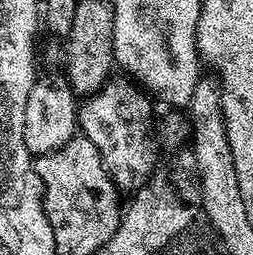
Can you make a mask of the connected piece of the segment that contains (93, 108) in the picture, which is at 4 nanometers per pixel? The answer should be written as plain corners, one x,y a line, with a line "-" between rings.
111,77
106,80
106,84
97,91
96,94
89,96
79,106
78,108
78,125
81,131
81,134
84,134
88,137
88,141
92,141
92,145
96,145
96,149
100,149
100,157
104,161
104,165
108,169
108,173
112,177
112,181
119,187
123,192
133,193
138,190
139,187
142,187
146,184
146,180
154,174
156,168
159,166
160,160
158,160
158,143
154,140
154,131
156,135
156,123
154,127
154,111
150,108
150,103
152,104
152,99
149,94
139,84
131,81
129,78
121,77
122,79
117,79
117,77

